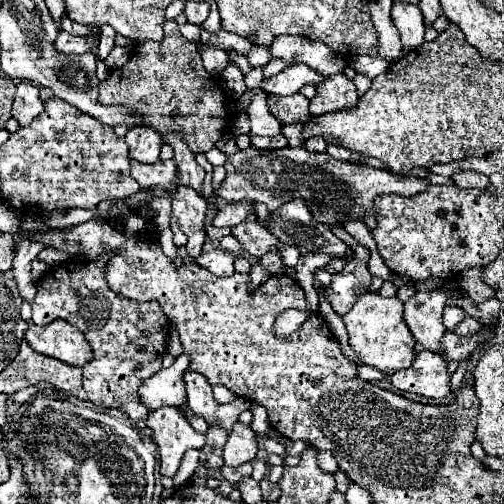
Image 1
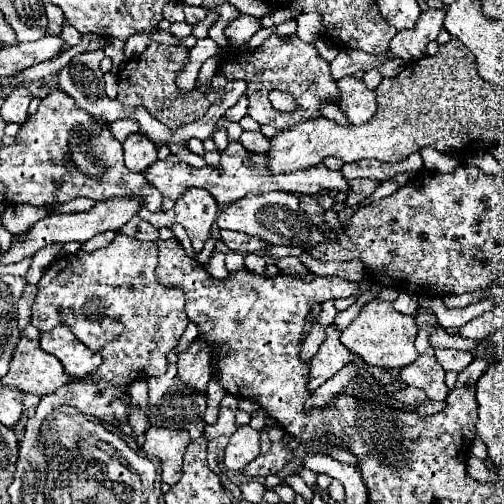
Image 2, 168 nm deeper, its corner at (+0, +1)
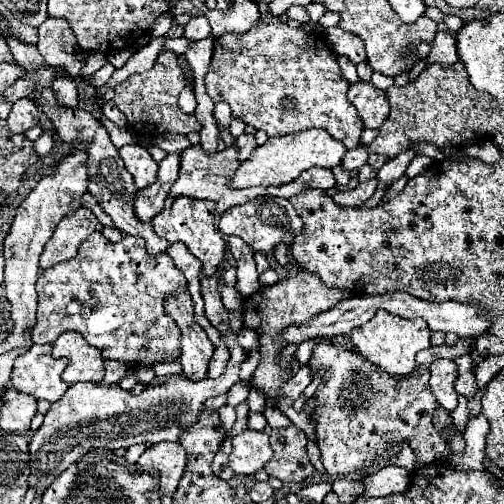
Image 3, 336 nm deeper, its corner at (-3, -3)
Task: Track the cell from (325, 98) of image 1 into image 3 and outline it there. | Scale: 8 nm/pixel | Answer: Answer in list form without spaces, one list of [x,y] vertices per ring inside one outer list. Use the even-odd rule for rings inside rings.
[[[366,81],[352,83],[348,89],[348,99],[356,105],[356,109],[364,121],[364,127],[378,129],[390,113],[386,93],[376,89],[372,83],[366,83]]]

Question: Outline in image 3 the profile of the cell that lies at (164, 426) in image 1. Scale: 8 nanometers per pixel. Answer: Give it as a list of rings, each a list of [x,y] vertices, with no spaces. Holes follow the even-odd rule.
[[[158,443],[142,453],[138,467],[138,471],[158,475],[160,497],[174,495],[186,467],[186,453],[178,443]]]

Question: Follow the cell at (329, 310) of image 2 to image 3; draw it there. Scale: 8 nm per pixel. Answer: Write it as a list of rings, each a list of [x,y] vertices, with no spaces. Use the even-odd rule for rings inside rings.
[[[312,337],[312,339],[304,341],[304,343],[296,349],[294,359],[296,359],[296,363],[298,363],[300,367],[308,363],[308,359],[310,359],[310,355],[312,355],[312,349],[314,349],[314,341],[320,341],[320,339],[322,339],[322,337]]]

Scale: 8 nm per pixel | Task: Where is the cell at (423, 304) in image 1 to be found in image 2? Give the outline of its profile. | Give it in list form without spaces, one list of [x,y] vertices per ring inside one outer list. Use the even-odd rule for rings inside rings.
[[[435,349],[435,357],[445,371],[455,373],[459,373],[459,369],[465,369],[473,361],[473,355],[469,351],[457,351],[457,349]]]

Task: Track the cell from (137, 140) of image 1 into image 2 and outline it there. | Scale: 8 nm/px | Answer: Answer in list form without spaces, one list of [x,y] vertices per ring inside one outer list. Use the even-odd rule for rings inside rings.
[[[133,133],[123,143],[125,151],[125,165],[131,171],[143,171],[147,165],[153,165],[157,161],[157,147],[151,139],[143,137],[141,133]]]

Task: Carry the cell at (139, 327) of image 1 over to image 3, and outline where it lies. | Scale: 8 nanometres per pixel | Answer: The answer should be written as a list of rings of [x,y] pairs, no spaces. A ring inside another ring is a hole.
[[[94,231],[80,245],[76,257],[52,265],[40,273],[36,281],[38,317],[32,329],[32,343],[52,345],[60,333],[76,331],[82,333],[90,345],[98,347],[104,359],[118,359],[128,363],[130,367],[176,361],[180,355],[180,329],[170,317],[166,317],[164,295],[180,289],[182,285],[186,285],[186,279],[174,265],[172,257],[166,253],[150,257],[146,253],[142,237],[124,235],[118,243],[110,243],[100,231]]]

